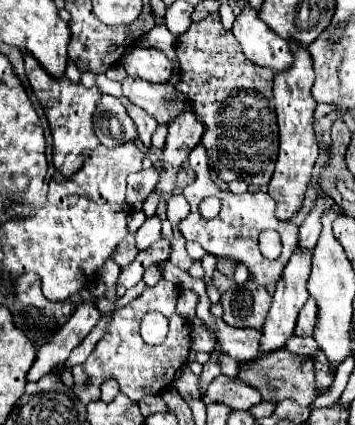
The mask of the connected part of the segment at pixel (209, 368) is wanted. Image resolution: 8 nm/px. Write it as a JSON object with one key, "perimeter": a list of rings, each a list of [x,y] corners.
{"perimeter":[[[215,349],[211,353],[211,359],[209,363],[203,365],[203,373],[201,373],[201,389],[205,391],[209,387],[209,383],[221,373],[221,367],[219,367],[219,355],[221,355],[221,349]]]}

